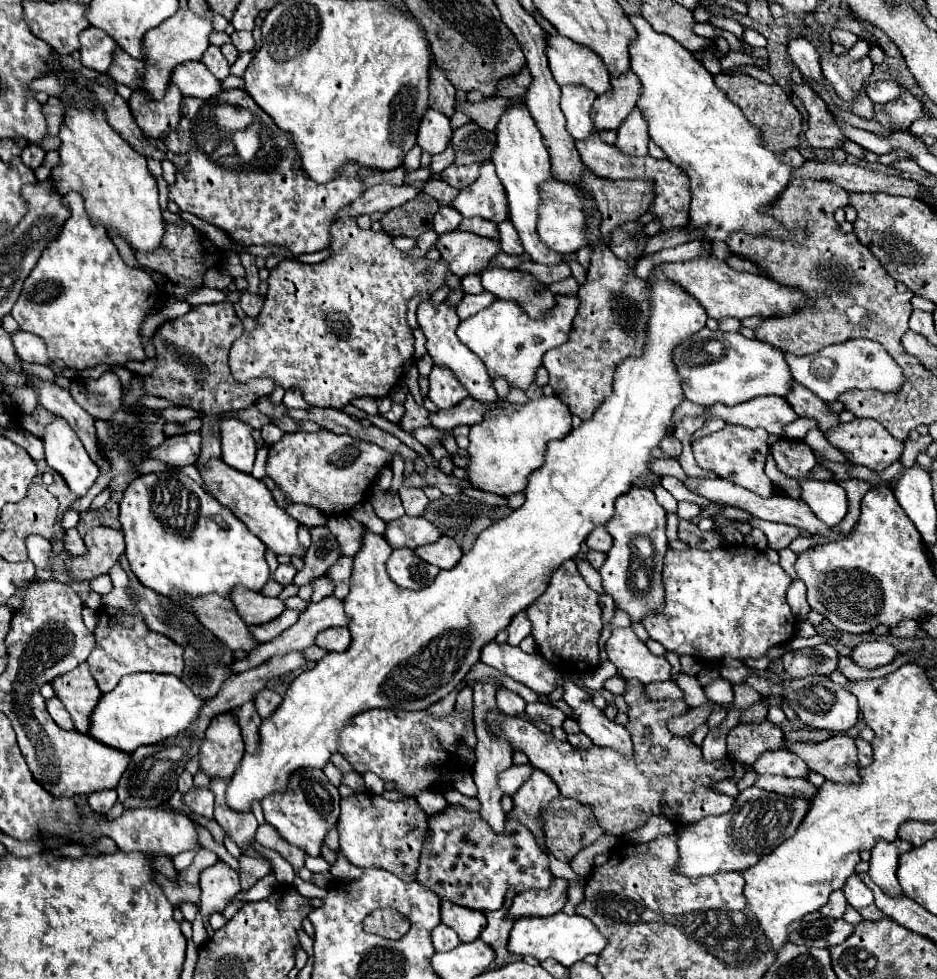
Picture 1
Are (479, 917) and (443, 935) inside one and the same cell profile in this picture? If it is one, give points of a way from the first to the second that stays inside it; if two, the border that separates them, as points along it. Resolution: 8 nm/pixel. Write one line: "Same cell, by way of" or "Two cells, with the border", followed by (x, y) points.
Two cells, with the border (442, 923), (457, 932), (460, 943)

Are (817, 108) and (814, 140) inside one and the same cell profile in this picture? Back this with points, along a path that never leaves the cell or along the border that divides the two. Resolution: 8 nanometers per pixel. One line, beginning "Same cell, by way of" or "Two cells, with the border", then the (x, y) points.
Same cell, by way of (814, 124)

